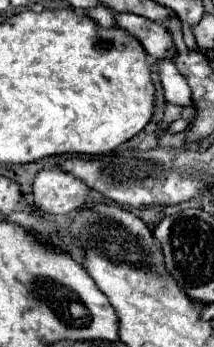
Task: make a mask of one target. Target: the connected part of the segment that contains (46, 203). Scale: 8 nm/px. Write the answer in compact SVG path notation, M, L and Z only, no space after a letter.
M40 170L32 184L34 206L50 216L78 210L88 192L78 178L62 170Z

